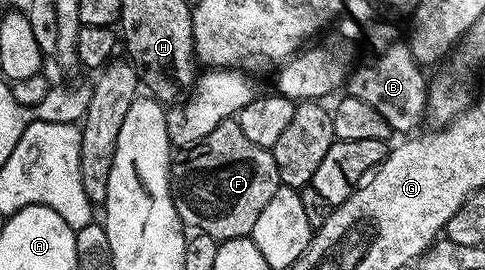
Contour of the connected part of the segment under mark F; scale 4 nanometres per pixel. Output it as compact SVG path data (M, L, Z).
M237 118L226 119L220 125L216 125L216 129L208 133L208 137L175 154L170 165L170 192L174 198L178 218L187 228L194 227L190 229L219 241L249 237L256 220L260 218L260 212L264 210L264 205L272 201L276 189L280 186L280 169L276 169L273 150L248 141Z

